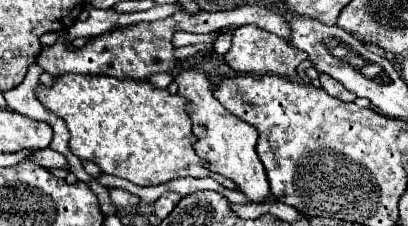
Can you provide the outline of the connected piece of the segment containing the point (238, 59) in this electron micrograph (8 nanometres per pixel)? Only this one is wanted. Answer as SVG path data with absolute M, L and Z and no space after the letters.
M246 24L232 30L232 48L224 56L224 60L234 72L240 72L240 74L254 74L254 72L270 74L272 72L282 78L294 78L296 66L306 60L306 54L300 50L294 50L284 38L270 34L266 30L260 30L260 26Z

